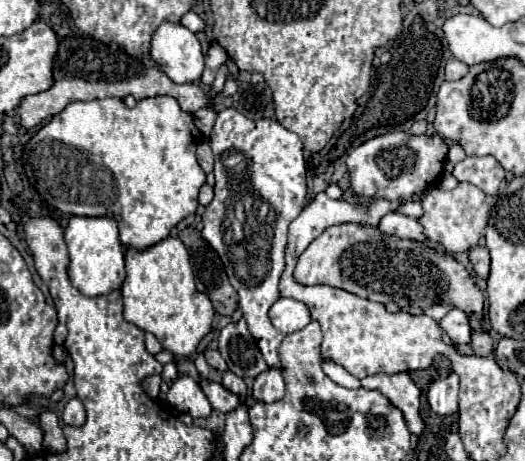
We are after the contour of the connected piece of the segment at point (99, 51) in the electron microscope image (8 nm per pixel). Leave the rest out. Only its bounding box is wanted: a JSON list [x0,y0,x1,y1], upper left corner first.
[17,31,209,129]

